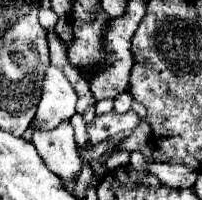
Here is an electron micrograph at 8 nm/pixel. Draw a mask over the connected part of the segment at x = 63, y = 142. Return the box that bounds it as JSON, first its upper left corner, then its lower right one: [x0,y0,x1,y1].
[31,120,81,182]

